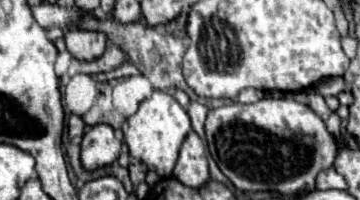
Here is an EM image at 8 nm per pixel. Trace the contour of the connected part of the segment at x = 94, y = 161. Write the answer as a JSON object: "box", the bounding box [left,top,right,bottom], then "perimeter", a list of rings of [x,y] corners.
{"box":[80,125,120,171],"perimeter":[[[94,125],[94,127],[86,129],[82,145],[80,145],[80,163],[82,163],[82,167],[86,171],[94,171],[98,167],[106,167],[112,161],[116,161],[118,155],[120,155],[120,141],[114,137],[114,131],[112,131],[110,125]]]}

